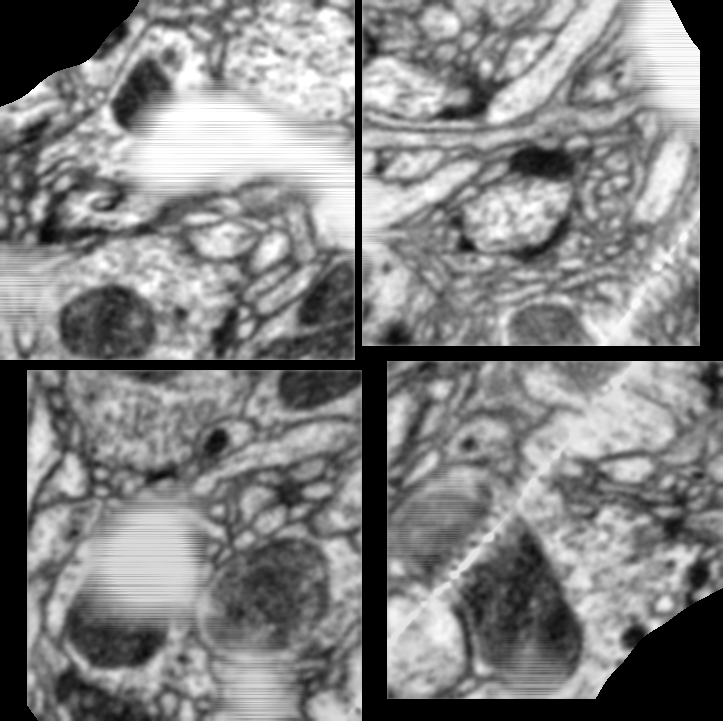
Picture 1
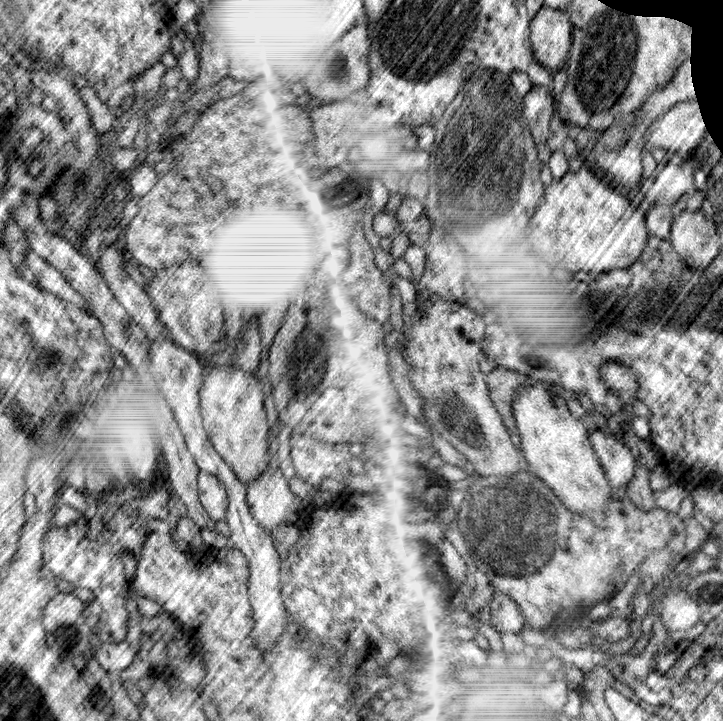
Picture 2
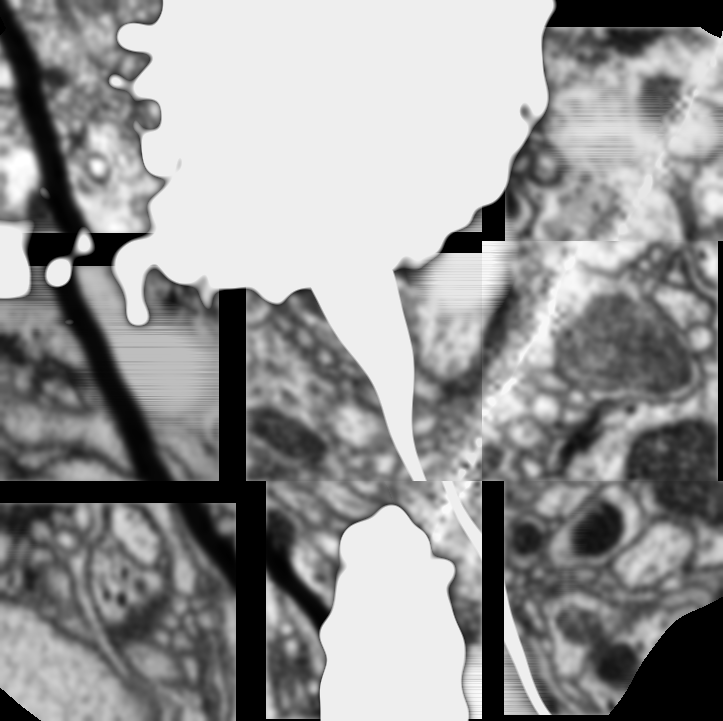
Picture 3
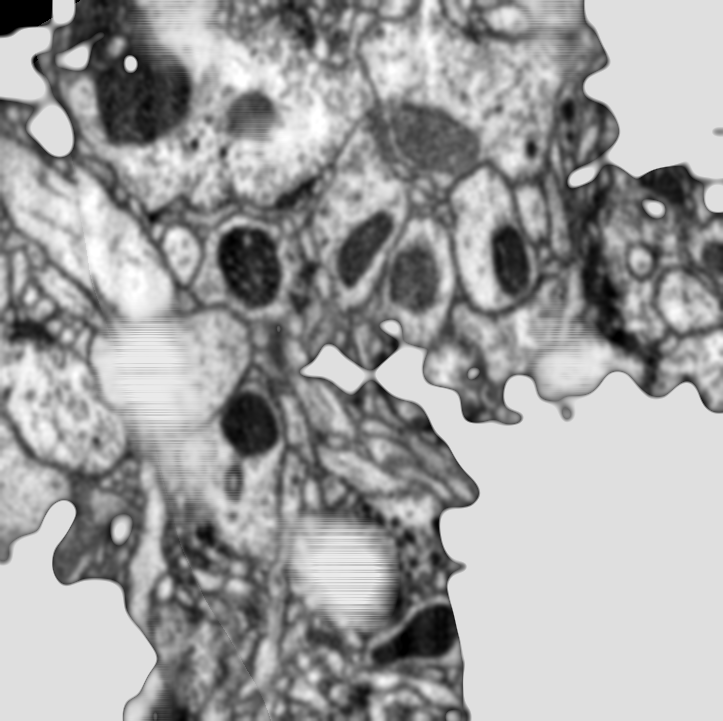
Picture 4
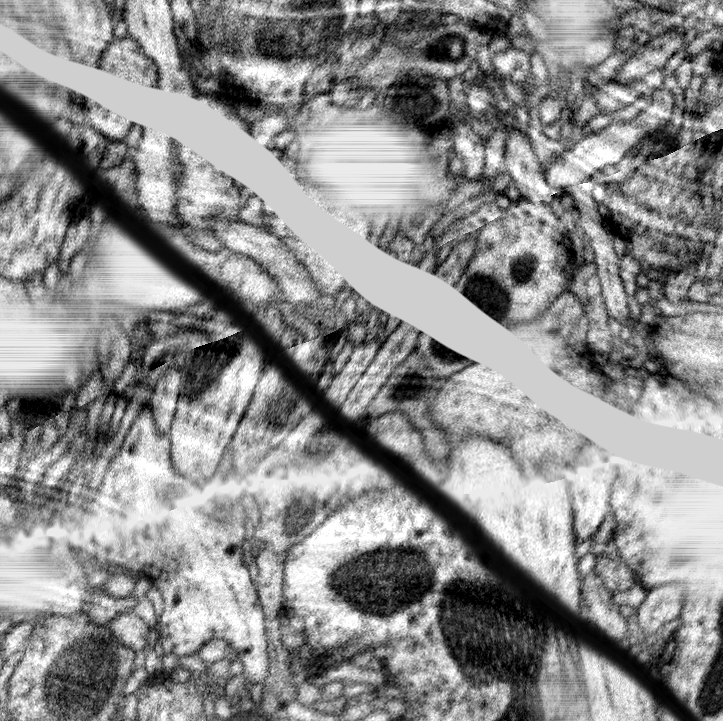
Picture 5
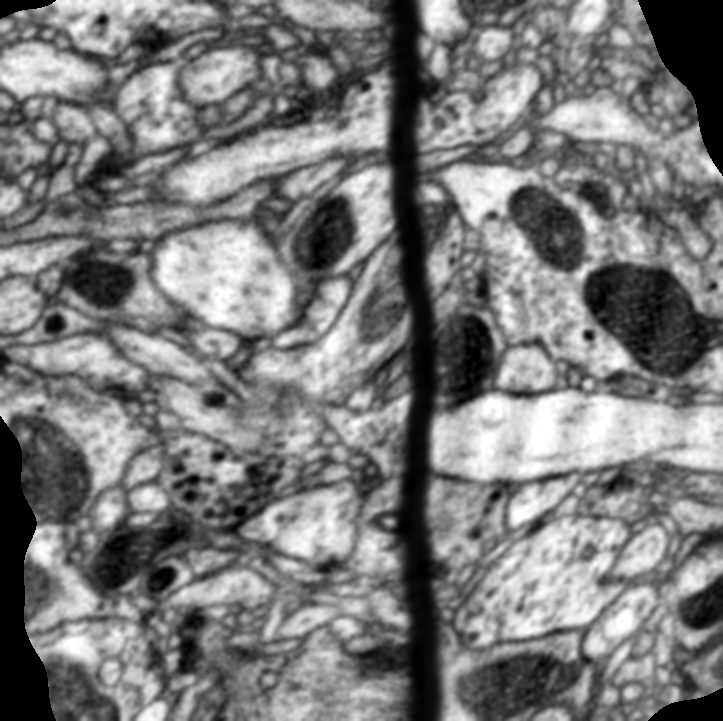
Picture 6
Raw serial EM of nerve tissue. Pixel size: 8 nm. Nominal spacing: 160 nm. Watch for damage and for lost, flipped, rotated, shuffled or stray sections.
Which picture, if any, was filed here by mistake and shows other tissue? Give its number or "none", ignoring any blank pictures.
none

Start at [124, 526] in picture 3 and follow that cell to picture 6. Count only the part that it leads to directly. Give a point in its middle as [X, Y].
[532, 502]

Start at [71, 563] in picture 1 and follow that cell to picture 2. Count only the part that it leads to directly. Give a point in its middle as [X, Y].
[338, 74]

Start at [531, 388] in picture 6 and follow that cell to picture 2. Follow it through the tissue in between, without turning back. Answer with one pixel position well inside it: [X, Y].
[211, 494]

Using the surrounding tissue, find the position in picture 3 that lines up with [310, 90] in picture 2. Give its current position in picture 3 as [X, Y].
[573, 551]

